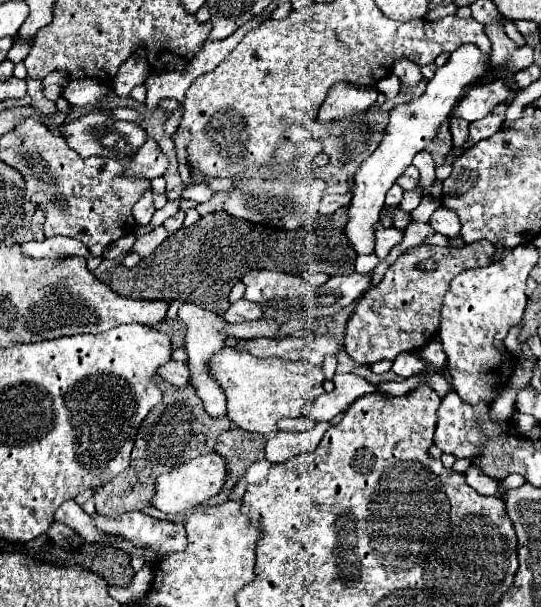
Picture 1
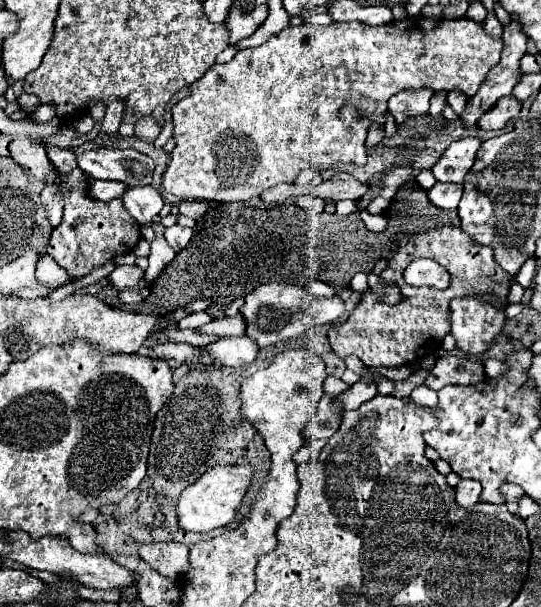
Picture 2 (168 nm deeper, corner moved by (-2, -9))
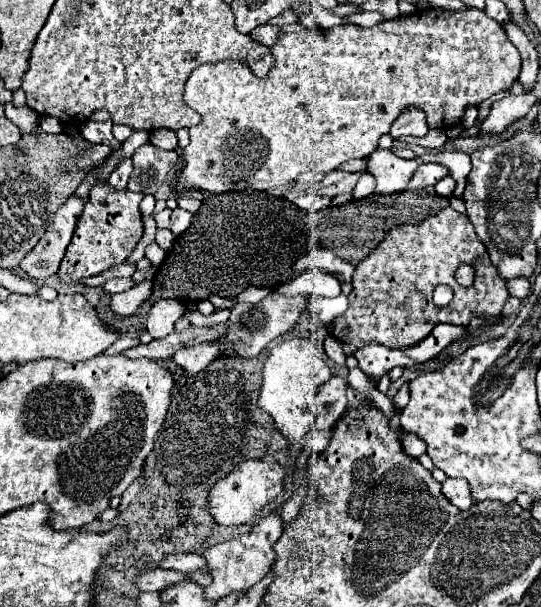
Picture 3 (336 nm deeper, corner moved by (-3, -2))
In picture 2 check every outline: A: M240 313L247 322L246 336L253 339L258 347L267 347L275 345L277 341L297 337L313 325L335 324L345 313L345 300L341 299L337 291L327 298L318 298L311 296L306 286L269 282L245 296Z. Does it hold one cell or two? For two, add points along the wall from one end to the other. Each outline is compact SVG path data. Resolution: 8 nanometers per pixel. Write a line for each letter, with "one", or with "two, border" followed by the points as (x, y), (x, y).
A: one

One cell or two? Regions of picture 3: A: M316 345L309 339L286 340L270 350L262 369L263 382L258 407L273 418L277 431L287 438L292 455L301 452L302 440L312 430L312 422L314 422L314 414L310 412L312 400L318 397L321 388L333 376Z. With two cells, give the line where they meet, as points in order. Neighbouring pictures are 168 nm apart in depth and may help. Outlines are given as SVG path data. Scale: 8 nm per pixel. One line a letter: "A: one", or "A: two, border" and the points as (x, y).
A: one

